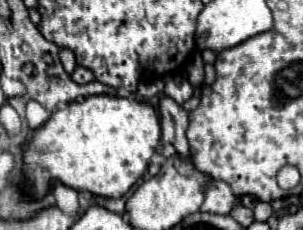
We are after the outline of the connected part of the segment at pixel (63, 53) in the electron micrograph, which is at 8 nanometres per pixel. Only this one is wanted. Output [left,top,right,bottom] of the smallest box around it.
[60,48,76,74]

